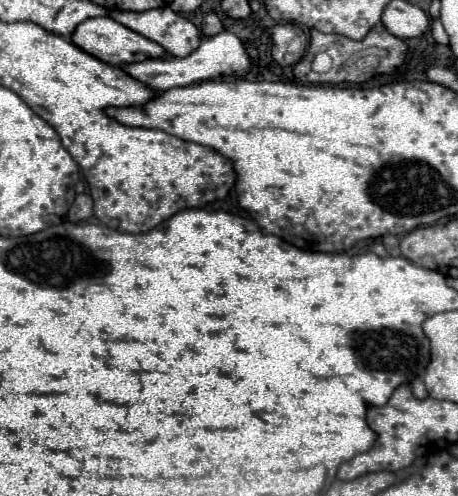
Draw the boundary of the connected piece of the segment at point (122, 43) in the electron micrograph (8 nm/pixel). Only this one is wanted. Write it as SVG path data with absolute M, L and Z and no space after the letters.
M101 16L101 18L89 18L85 22L81 22L73 36L71 36L71 42L75 46L79 46L81 50L85 50L87 54L99 58L101 62L105 64L111 64L111 66L117 66L117 64L123 64L123 62L139 62L139 60L147 60L147 58L159 58L165 54L165 50L153 42L153 40L147 40L145 36L129 30L127 26L115 22L113 18L109 16Z

